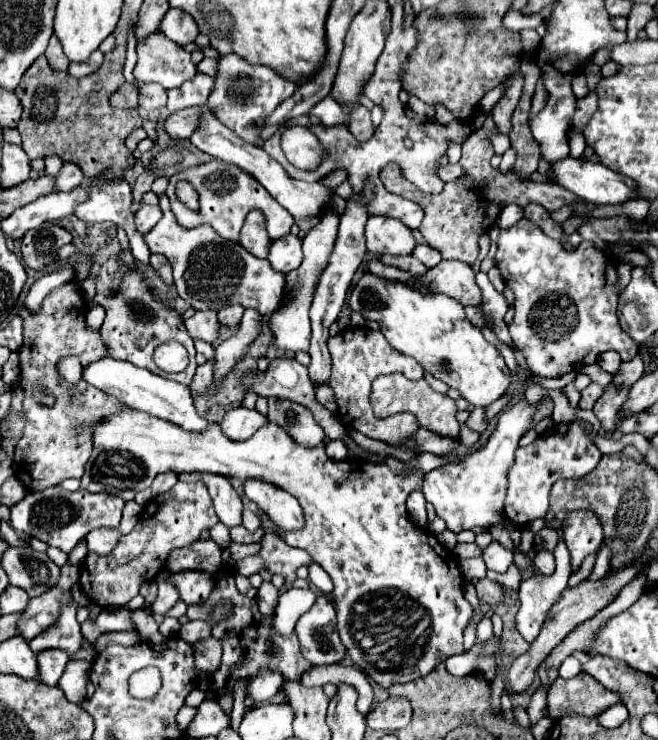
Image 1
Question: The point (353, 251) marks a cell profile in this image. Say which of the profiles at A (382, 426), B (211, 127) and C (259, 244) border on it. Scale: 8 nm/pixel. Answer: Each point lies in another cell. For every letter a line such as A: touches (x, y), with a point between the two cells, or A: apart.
A: touches (331, 360)
B: touches (345, 210)
C: apart

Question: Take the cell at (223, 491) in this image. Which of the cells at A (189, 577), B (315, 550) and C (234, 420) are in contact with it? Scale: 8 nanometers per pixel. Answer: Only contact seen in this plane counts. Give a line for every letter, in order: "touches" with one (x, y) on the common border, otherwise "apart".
A: apart
B: touches (208, 472)
C: apart

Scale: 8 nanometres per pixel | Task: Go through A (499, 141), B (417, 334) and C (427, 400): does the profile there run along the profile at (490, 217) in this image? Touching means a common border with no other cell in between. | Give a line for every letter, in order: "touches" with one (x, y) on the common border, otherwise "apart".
A: touches (491, 142)
B: apart
C: apart

